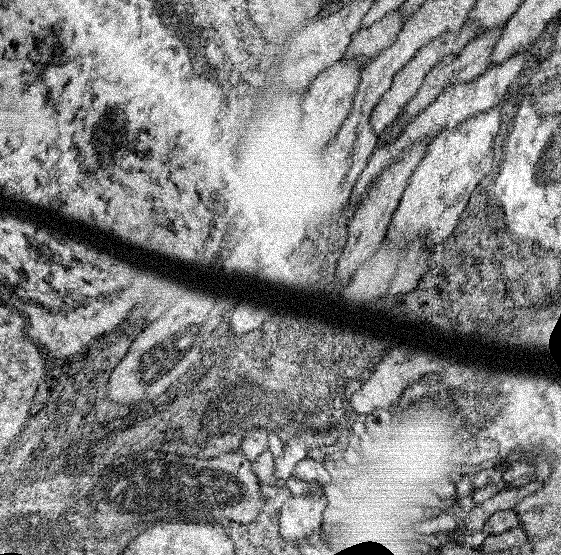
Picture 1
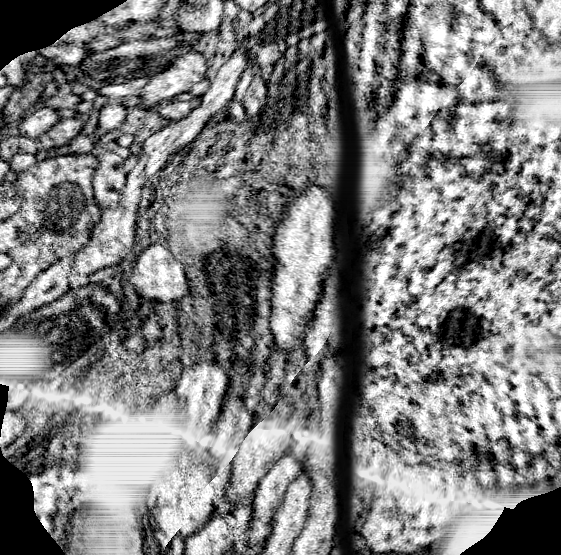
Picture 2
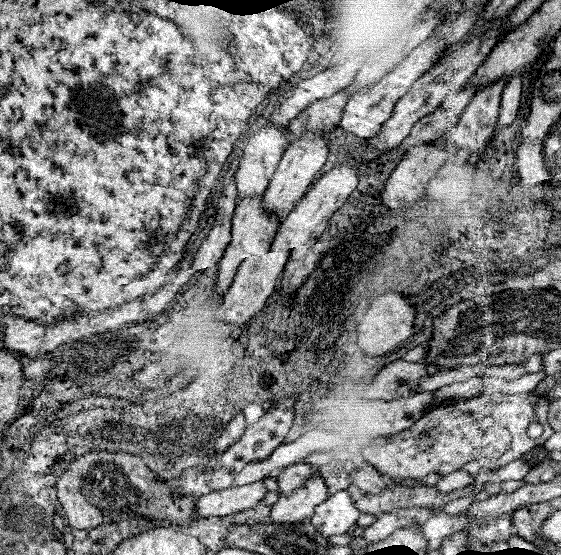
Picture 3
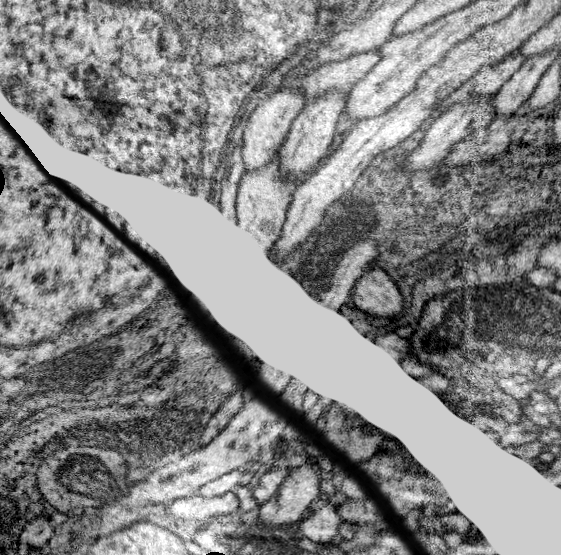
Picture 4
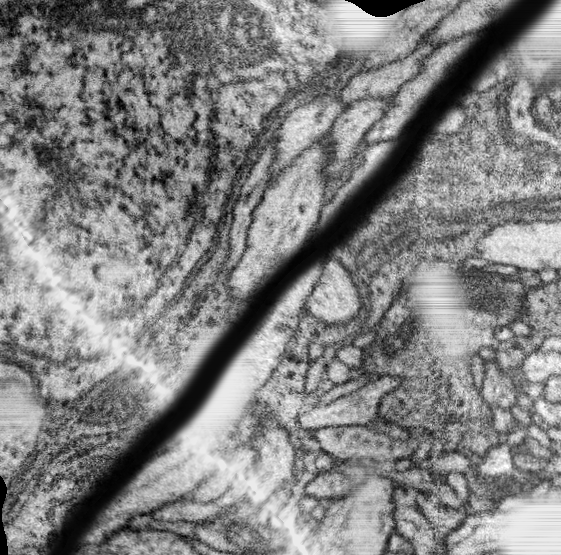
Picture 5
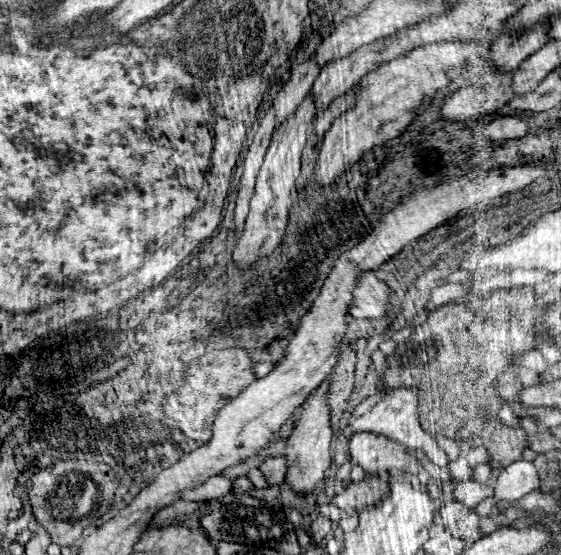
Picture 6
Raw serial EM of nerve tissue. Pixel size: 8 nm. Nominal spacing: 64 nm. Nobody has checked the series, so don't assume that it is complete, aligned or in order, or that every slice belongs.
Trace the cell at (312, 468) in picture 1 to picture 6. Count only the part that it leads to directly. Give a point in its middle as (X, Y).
(274, 469)

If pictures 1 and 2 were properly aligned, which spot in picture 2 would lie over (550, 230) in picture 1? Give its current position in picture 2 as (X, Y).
(72, 470)

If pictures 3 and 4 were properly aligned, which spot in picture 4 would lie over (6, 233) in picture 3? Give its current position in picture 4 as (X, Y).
(36, 216)

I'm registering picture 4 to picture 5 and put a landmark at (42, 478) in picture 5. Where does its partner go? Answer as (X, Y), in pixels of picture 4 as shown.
(5, 434)

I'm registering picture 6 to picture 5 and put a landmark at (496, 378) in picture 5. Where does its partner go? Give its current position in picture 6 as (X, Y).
(527, 405)

